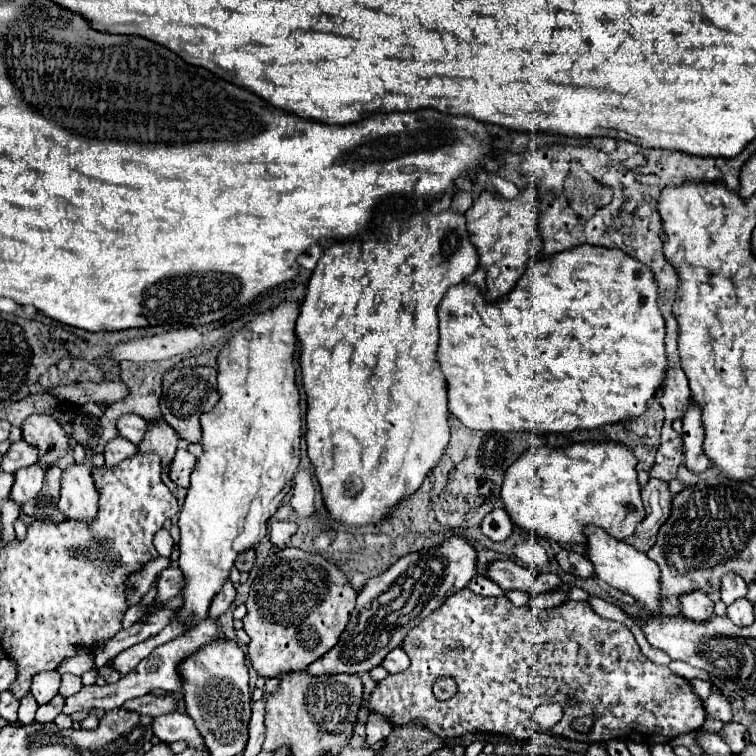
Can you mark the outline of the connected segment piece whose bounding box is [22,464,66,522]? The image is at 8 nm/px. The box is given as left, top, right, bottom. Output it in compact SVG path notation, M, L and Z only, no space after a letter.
M56 464L50 466L44 474L44 486L42 486L40 494L34 500L22 504L22 512L32 516L34 520L40 520L40 518L42 520L54 520L54 522L64 520L66 516L58 510L58 504L56 504L58 502L58 480L60 480L60 476L62 476L62 470Z

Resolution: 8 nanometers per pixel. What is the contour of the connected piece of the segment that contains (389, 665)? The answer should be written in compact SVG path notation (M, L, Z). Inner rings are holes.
M394 648L394 650L382 660L382 666L384 666L390 674L396 674L396 672L406 670L408 664L410 664L410 660L408 660L408 656L406 656L406 652L404 652L402 648Z

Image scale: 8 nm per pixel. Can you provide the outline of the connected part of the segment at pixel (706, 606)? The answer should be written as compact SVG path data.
M702 590L682 594L680 606L682 606L682 614L690 620L706 620L706 616L712 616L712 612L714 612L712 610L714 602Z

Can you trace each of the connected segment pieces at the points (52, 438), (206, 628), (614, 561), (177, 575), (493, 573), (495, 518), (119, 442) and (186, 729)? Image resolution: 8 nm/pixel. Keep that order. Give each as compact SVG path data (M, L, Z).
M34 414L22 424L22 436L40 450L40 466L46 470L58 458L70 452L70 442L64 428L46 414Z
M206 618L198 624L198 628L192 628L188 630L184 636L172 640L172 642L166 642L164 646L158 646L156 650L150 652L150 656L146 656L132 672L128 672L126 676L122 676L116 684L104 684L104 686L82 686L82 690L70 698L66 698L66 704L62 708L62 714L74 714L74 712L92 712L92 710L114 710L114 708L120 708L126 700L130 698L140 698L144 694L150 694L154 688L164 688L172 694L178 694L180 692L180 678L178 678L178 664L180 660L184 660L186 656L190 656L192 652L196 652L200 646L204 646L206 642L218 638L220 632L216 628L216 624Z
M588 524L584 528L584 534L588 538L586 542L586 558L594 564L594 576L604 580L608 586L626 592L634 596L638 602L644 604L644 608L652 614L660 612L660 600L658 600L658 566L636 548L630 548L630 544L612 538L602 528Z
M172 566L172 568L162 570L162 574L158 578L158 596L156 596L156 600L166 604L170 598L174 598L182 592L184 584L186 584L186 580L184 580L184 574L182 574L180 568Z
M498 560L498 562L490 564L486 576L490 580L494 580L502 590L530 592L536 574L538 574L536 566L518 566L512 560Z
M498 508L498 510L490 512L490 514L486 514L480 526L482 526L482 532L488 538L496 540L496 542L498 540L506 540L512 534L512 530L514 530L512 518L510 518L510 514L504 508Z
M116 436L114 440L110 440L106 446L104 446L104 460L106 460L106 466L116 466L120 464L124 458L130 458L138 452L136 444L130 444L130 440L124 440L120 436Z
M168 712L168 714L156 716L152 720L152 732L164 742L186 740L190 748L204 748L202 738L198 736L198 730L194 728L194 722L190 720L190 716L180 712Z

